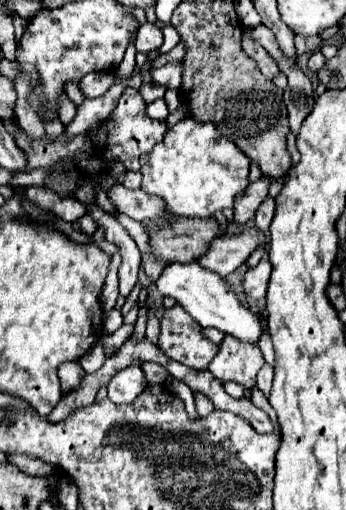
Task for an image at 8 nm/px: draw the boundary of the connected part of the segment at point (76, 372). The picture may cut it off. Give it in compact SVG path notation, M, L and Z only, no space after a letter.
M64 362L64 364L60 364L58 378L60 378L62 392L68 394L72 388L76 388L80 384L82 376L84 376L84 370L82 370L82 366L78 362Z

